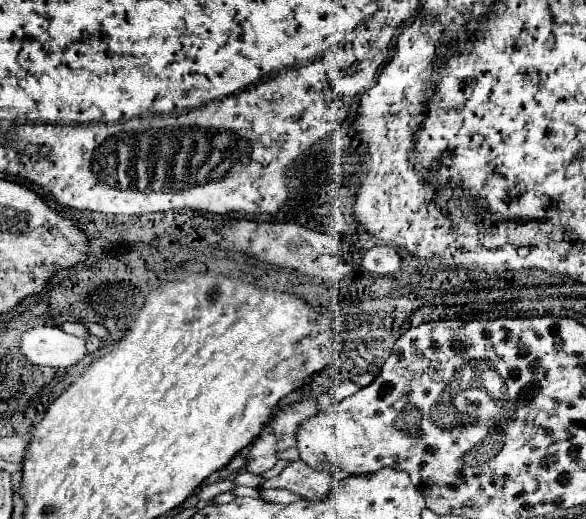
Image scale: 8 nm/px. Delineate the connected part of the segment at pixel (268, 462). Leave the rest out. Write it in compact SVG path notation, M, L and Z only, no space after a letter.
M261 432L251 444L245 468L247 468L249 474L263 474L263 472L271 470L275 466L275 462L277 462L275 436Z

